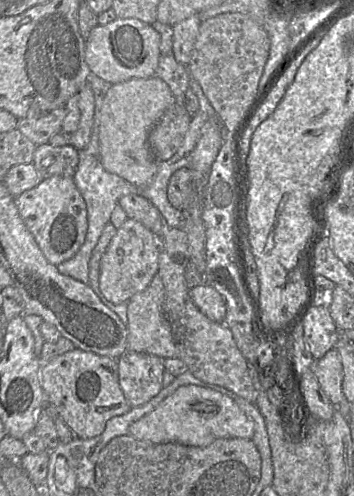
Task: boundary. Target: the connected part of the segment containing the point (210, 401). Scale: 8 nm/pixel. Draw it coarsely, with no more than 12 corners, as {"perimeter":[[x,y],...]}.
{"perimeter":[[184,385],[132,423],[152,443],[252,440],[230,397]]}

